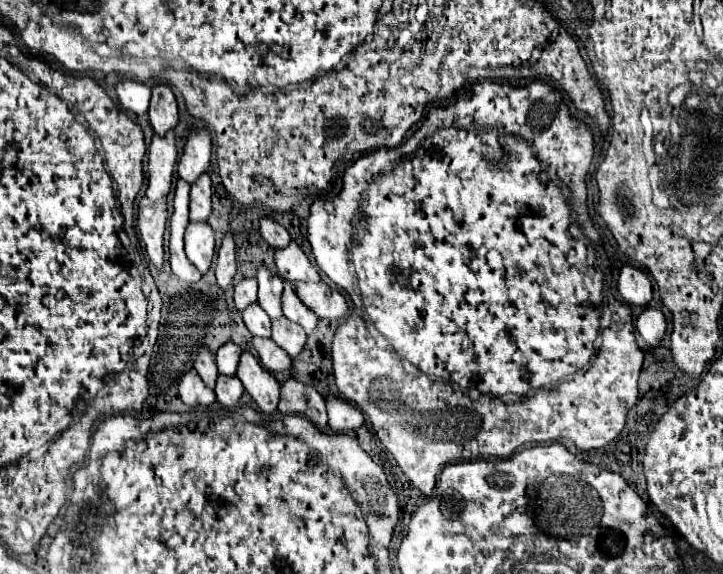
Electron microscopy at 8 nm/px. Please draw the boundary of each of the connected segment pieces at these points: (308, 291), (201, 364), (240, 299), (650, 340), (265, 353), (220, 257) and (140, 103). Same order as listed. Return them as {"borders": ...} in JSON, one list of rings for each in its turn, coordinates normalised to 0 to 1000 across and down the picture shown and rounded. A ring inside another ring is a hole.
{"borders":[[[[450,490],[433,493],[411,493],[408,497],[411,517],[438,549],[447,556],[472,556],[480,549],[480,524],[477,517],[455,500]]],[[[278,605],[275,622],[270,629],[270,643],[275,650],[275,657],[284,664],[286,674],[297,674],[297,660],[300,660],[300,636],[297,636],[297,622],[292,615],[289,605]]],[[[336,486],[325,497],[325,531],[331,542],[336,542],[344,528],[355,524],[355,486]]],[[[892,535],[878,556],[878,570],[887,580],[887,587],[892,591],[892,598],[898,605],[906,605],[920,584],[923,559],[920,559],[920,549],[911,538]]],[[[350,587],[350,601],[358,615],[358,625],[364,632],[364,639],[369,639],[372,646],[394,646],[402,639],[402,625],[397,622],[397,615],[380,601],[378,591],[361,591],[361,587]]],[[[320,406],[308,409],[306,434],[300,441],[297,479],[300,479],[300,493],[306,497],[306,503],[314,503],[314,497],[325,483],[325,416]]],[[[173,134],[159,148],[159,159],[162,159],[165,183],[173,193],[178,193],[184,200],[203,197],[206,172],[209,172],[209,155],[201,145],[195,145],[184,134]]]]}

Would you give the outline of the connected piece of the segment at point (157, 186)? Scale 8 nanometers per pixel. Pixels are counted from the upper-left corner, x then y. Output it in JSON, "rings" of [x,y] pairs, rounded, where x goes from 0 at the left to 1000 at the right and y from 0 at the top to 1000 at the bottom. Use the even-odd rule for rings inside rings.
{"rings":[[[234,228],[228,239],[212,235],[212,246],[203,263],[203,333],[201,340],[214,350],[234,336],[237,305],[245,280],[242,232]]]}

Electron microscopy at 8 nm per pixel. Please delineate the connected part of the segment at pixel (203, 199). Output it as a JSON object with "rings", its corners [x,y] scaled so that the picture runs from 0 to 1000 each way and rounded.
{"rings":[[[281,301],[267,322],[261,336],[261,378],[264,385],[286,385],[292,375],[292,312]]]}

